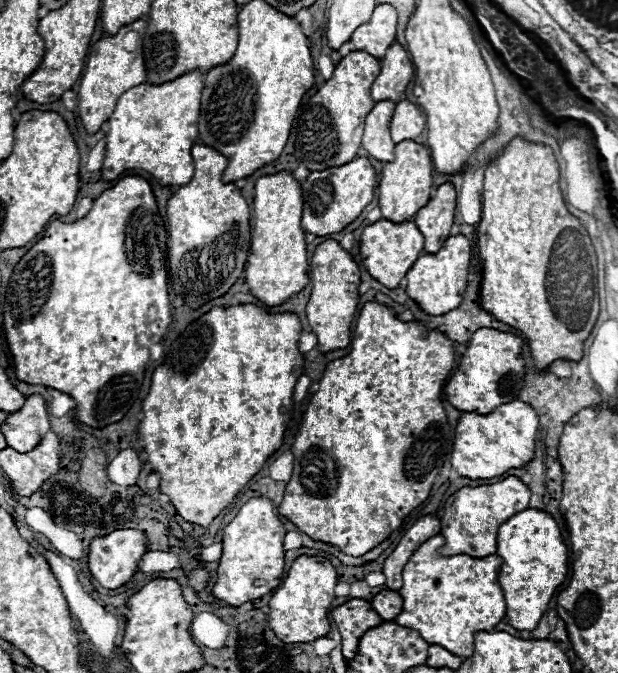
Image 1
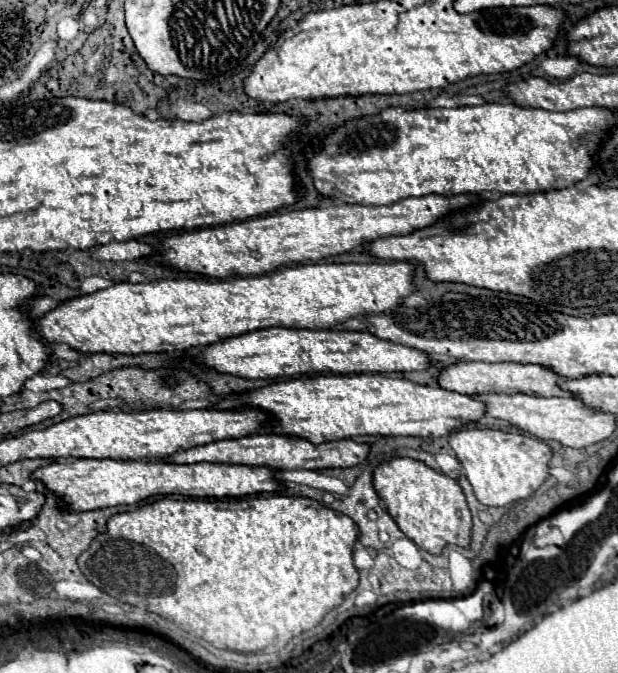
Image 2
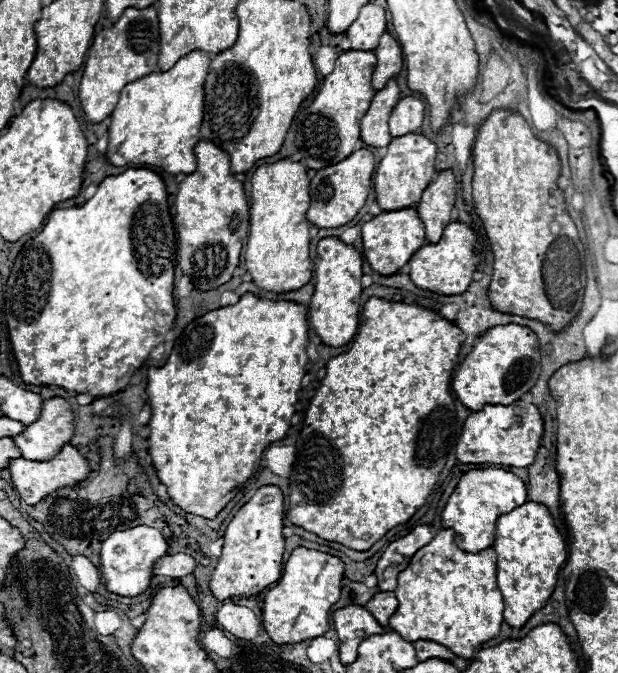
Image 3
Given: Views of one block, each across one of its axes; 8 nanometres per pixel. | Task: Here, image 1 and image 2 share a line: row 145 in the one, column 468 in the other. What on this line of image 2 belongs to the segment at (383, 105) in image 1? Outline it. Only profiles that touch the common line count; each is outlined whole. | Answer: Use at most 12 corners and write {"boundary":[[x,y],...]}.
{"boundary":[[456,362],[438,386],[458,394],[570,396],[534,364]]}

